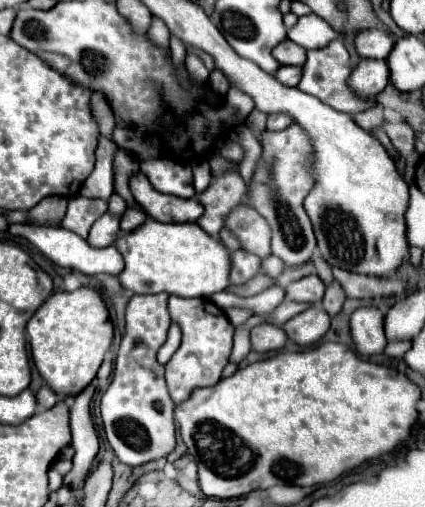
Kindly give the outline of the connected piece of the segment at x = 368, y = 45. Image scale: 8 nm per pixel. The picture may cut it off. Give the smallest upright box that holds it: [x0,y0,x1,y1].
[354,29,394,59]

